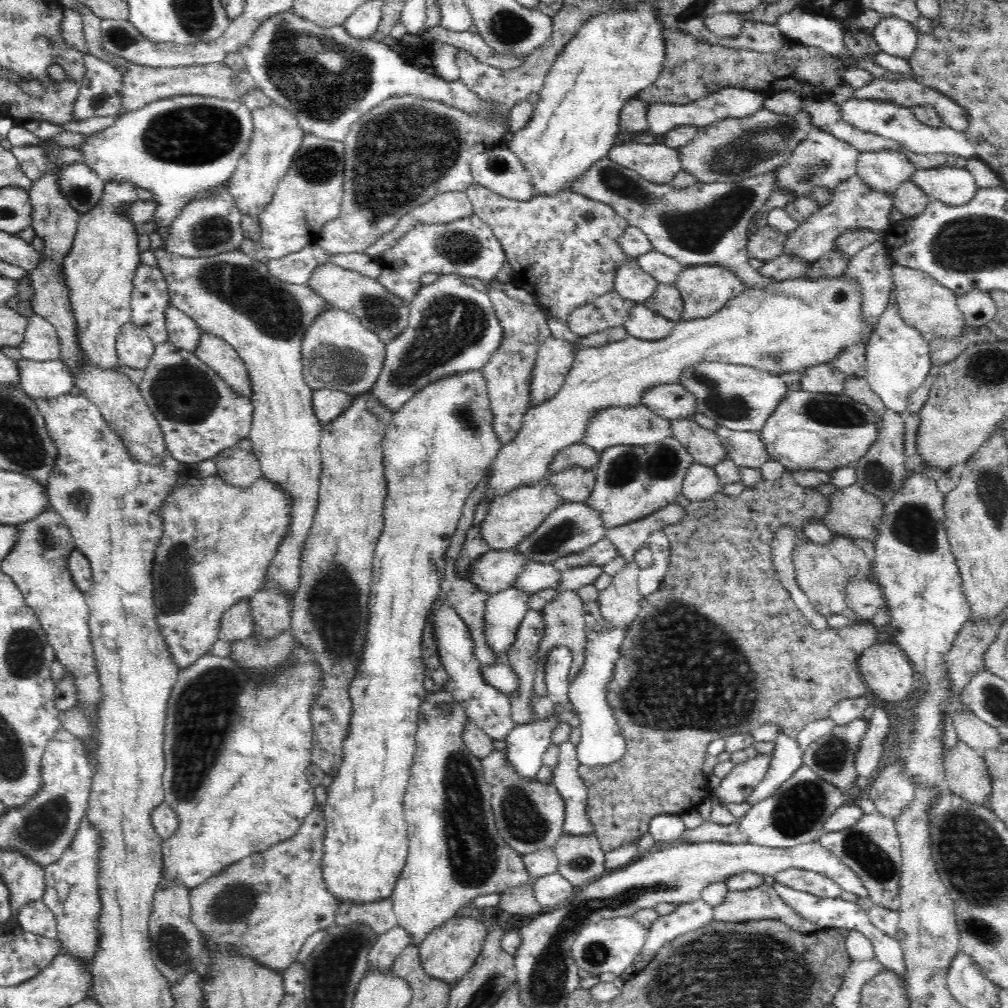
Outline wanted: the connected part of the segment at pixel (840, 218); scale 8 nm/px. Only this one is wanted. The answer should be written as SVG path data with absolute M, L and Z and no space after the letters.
M854 174L852 178L848 178L843 185L836 186L833 194L830 204L822 207L808 220L805 220L795 228L790 240L787 241L784 254L786 254L786 251L792 250L795 254L808 259L809 262L813 262L820 256L824 256L829 250L834 249L836 240L848 230L867 228L867 230L884 232L889 227L893 195L870 189L857 174Z

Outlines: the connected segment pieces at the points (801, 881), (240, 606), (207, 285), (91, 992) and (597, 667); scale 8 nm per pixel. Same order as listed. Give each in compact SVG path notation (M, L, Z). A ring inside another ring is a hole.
M802 868L780 870L775 880L776 883L820 898L838 898L842 892L828 876Z
M252 597L241 598L224 612L220 622L220 632L227 640L235 641L253 635L255 622L251 600Z
M162 248L162 250L156 250L156 259L157 266L160 268L160 272L162 276L164 276L164 281L166 282L168 297L170 298L170 302L172 305L176 306L176 308L185 312L187 316L190 316L200 329L200 332L207 331L209 334L214 334L223 338L226 342L230 343L236 352L240 355L240 358L243 360L247 371L249 372L249 377L251 380L251 388L252 388L252 396L254 403L254 414L252 418L252 430L250 430L249 439L252 441L252 450L253 453L257 456L259 463L261 464L261 469L263 472L263 477L265 480L272 482L275 484L278 489L280 489L289 499L289 523L287 524L288 530L285 531L284 537L280 539L278 546L276 547L274 556L272 557L271 563L268 565L265 579L263 582L263 586L261 590L264 592L272 592L283 594L284 597L288 598L288 601L291 601L294 598L294 594L298 592L300 588L300 580L302 580L303 570L300 568L302 566L302 554L304 552L304 544L310 537L310 532L312 531L312 525L314 524L314 518L316 516L316 510L318 508L319 502L319 494L320 494L320 477L321 477L321 454L319 451L321 436L323 433L323 423L320 422L320 419L316 416L314 412L313 402L313 392L314 390L306 384L303 375L303 358L302 358L302 342L304 335L308 333L308 330L312 327L312 324L316 321L316 318L324 315L324 312L328 312L328 310L332 310L335 306L332 303L321 298L313 289L310 289L307 285L292 285L281 282L276 278L272 277L267 270L267 266L264 264L260 264L258 260L252 260L250 257L246 256L244 252L238 251L230 251L226 253L209 255L208 257L200 257L200 258L185 258L184 256L173 254L172 252L168 252L166 249Z
M87 813L80 819L80 824L70 846L64 851L58 862L44 868L44 894L42 902L55 914L57 920L57 938L59 950L69 954L87 970L90 982L85 991L85 1000L96 1000L94 980L91 967L100 948L100 916L102 916L102 899L100 898L100 858L103 850L103 834L91 821Z
M618 627L588 632L584 647L584 662L577 675L569 681L567 694L569 706L580 718L581 738L576 746L578 761L581 764L588 766L611 764L621 760L625 754L627 744L605 695L605 686L612 676L619 646L624 637L625 629Z

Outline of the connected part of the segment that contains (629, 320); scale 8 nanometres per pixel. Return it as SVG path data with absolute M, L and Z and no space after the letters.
M636 303L627 313L623 327L632 337L662 340L670 336L675 328L672 320L657 314L655 310L644 303Z

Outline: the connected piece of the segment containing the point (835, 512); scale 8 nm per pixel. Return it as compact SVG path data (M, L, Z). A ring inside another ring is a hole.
M857 482L844 489L837 489L835 494L829 496L828 510L823 516L827 528L838 535L850 538L868 539L870 542L876 538L876 519L881 515L883 502L872 491L867 491Z

